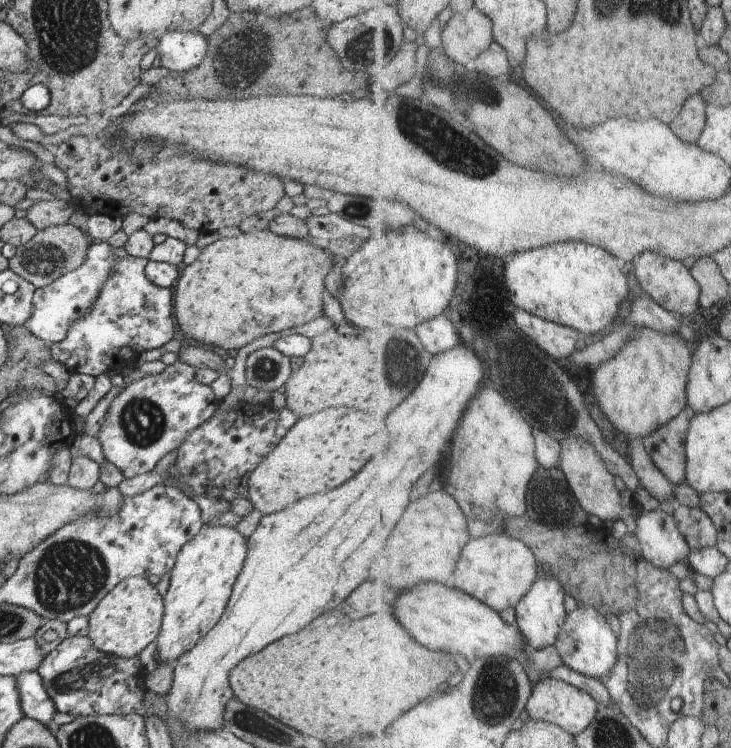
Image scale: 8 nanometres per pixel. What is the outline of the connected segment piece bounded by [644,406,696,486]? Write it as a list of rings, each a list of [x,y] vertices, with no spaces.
[[[689,406],[681,416],[672,420],[662,429],[644,438],[647,450],[657,466],[676,484],[680,486],[689,482],[688,440],[695,409]]]

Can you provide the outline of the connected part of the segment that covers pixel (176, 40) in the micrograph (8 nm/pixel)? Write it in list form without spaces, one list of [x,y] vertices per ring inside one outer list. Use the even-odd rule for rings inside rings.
[[[168,31],[156,46],[162,67],[174,73],[190,72],[208,54],[208,38],[190,31]]]

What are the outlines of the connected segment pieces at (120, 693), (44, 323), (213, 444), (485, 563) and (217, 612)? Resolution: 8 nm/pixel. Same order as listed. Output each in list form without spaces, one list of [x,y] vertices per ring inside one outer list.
[[[67,636],[67,638],[48,656],[43,658],[37,669],[42,678],[44,689],[55,703],[55,708],[62,713],[74,717],[89,715],[130,715],[141,712],[143,696],[146,694],[146,674],[140,667],[138,656],[122,659],[113,655],[106,655],[93,648],[88,636]]]
[[[107,241],[88,246],[87,256],[81,266],[60,276],[60,279],[54,280],[49,286],[35,290],[34,311],[25,328],[49,346],[64,341],[71,325],[92,311],[104,284],[115,270],[117,260],[114,247]]]
[[[244,399],[240,400],[234,409],[228,411],[218,409],[211,420],[191,431],[184,443],[176,450],[178,451],[176,464],[167,473],[177,474],[180,476],[182,484],[190,486],[190,488],[182,488],[181,492],[186,494],[187,498],[192,498],[192,501],[208,500],[209,496],[212,499],[228,502],[238,498],[250,498],[249,476],[299,420],[288,408],[274,409],[273,402],[250,404]]]
[[[502,532],[473,539],[467,545],[453,585],[503,613],[508,608],[520,605],[541,579],[539,575],[539,561],[531,546]]]
[[[204,525],[203,530],[188,542],[178,554],[172,571],[170,572],[170,586],[163,597],[163,618],[156,641],[156,660],[162,664],[177,661],[187,651],[190,651],[224,615],[228,600],[230,599],[234,584],[240,575],[247,554],[247,540],[234,528],[212,528]]]

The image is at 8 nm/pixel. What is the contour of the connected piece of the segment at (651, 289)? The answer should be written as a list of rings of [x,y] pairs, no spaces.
[[[646,252],[634,262],[636,274],[643,286],[643,290],[653,297],[659,304],[673,312],[690,315],[700,308],[703,299],[703,285],[696,279],[693,270],[688,268],[682,260],[666,257],[658,252]]]

